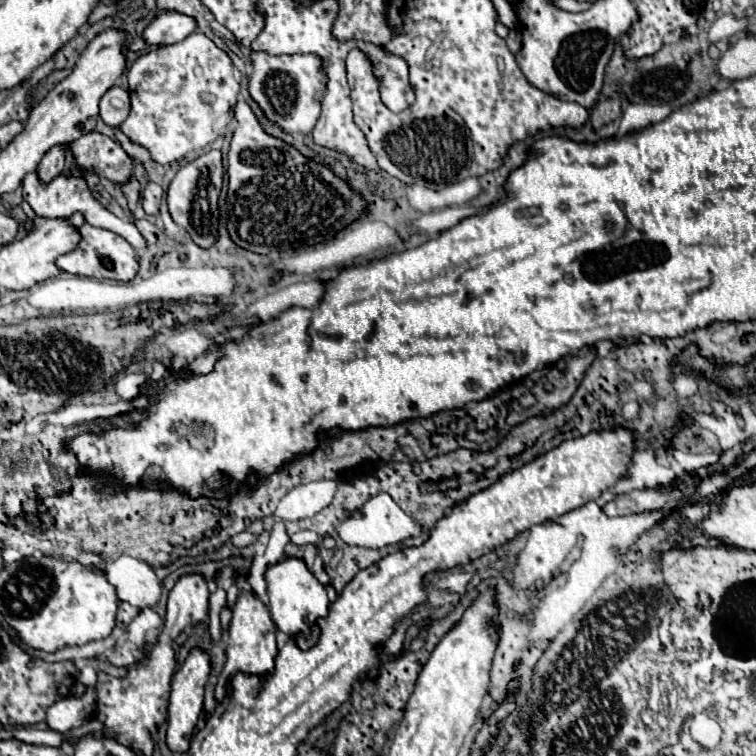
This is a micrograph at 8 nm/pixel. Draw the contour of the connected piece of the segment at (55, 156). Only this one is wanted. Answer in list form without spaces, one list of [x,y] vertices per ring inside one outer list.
[[[53,146],[43,160],[37,166],[37,178],[43,184],[49,184],[55,176],[59,176],[63,172],[65,166],[65,156],[67,156],[67,148],[65,146]]]

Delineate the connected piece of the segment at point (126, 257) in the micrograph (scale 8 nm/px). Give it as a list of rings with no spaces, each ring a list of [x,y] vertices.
[[[83,224],[83,228],[79,228],[79,232],[83,234],[77,250],[59,256],[57,258],[57,266],[69,274],[81,274],[81,276],[89,276],[89,278],[109,278],[109,280],[133,280],[137,270],[139,270],[139,262],[137,262],[137,254],[133,250],[133,246],[121,238],[115,232],[103,230],[103,228],[93,228],[89,224]]]

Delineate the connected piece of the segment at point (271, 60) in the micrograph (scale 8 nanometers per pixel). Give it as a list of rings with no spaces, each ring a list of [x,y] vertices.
[[[253,52],[251,62],[253,74],[249,78],[249,92],[259,102],[265,116],[275,120],[287,132],[309,134],[317,124],[321,100],[325,96],[325,72],[321,72],[321,60],[305,54],[271,56],[265,52]]]

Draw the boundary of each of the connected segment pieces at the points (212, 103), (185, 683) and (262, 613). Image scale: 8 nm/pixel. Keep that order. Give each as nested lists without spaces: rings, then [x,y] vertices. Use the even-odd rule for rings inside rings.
[[[201,32],[189,34],[183,42],[171,46],[159,46],[139,56],[129,68],[129,94],[131,94],[131,112],[129,118],[119,126],[131,142],[145,146],[151,152],[151,158],[159,164],[169,164],[183,160],[187,152],[205,148],[223,136],[233,120],[233,108],[239,96],[239,82],[235,80],[235,68],[229,54],[215,46]]]
[[[191,648],[189,656],[185,658],[183,666],[173,674],[171,680],[171,698],[169,698],[169,716],[167,716],[167,746],[181,754],[189,748],[195,722],[199,720],[199,714],[203,710],[203,688],[207,684],[207,678],[211,674],[211,658],[205,650],[201,648]]]
[[[241,590],[237,596],[237,602],[233,606],[233,620],[229,624],[229,638],[227,638],[227,662],[223,666],[223,672],[217,680],[215,686],[215,698],[221,700],[225,696],[225,688],[229,684],[229,680],[237,674],[237,672],[245,672],[245,674],[269,674],[273,672],[275,666],[275,656],[277,656],[277,642],[275,642],[275,624],[269,616],[267,606],[257,598],[255,592],[251,590]]]

